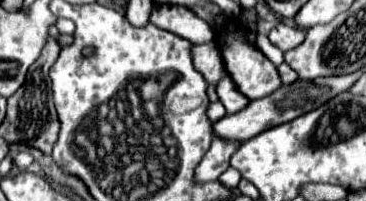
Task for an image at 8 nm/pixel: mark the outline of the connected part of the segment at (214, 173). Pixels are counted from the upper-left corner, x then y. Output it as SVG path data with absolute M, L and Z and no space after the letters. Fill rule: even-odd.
M213 137L213 143L207 151L207 155L201 159L201 163L195 169L197 181L215 181L221 173L229 169L229 159L233 151L237 151L237 145L241 143L227 143L227 139Z

